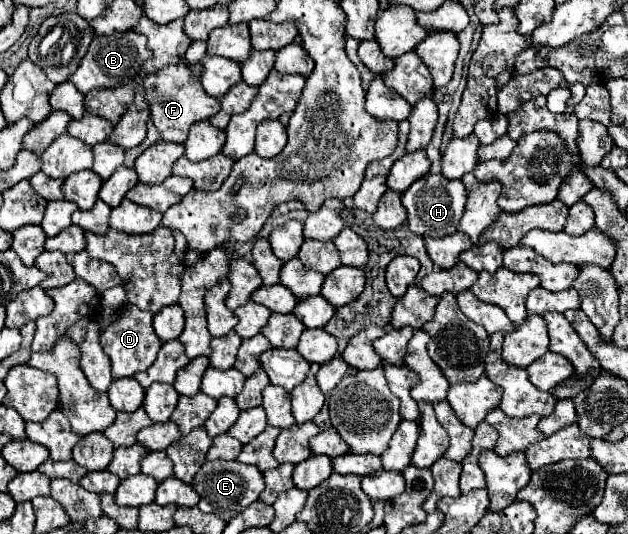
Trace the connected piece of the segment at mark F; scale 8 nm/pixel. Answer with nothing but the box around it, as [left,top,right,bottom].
[145,66,221,142]

